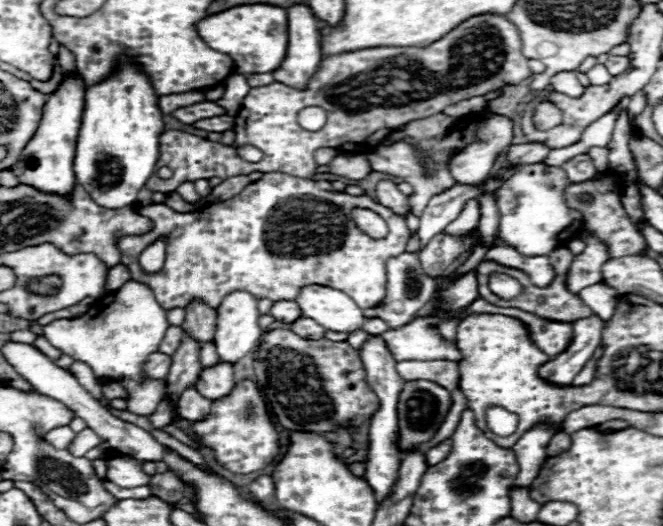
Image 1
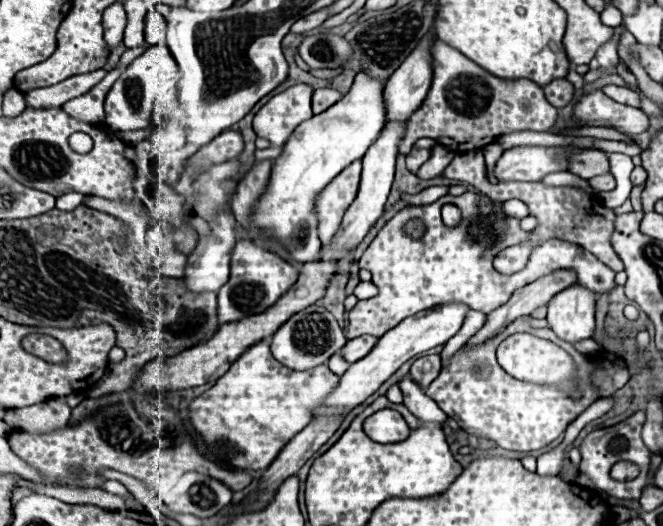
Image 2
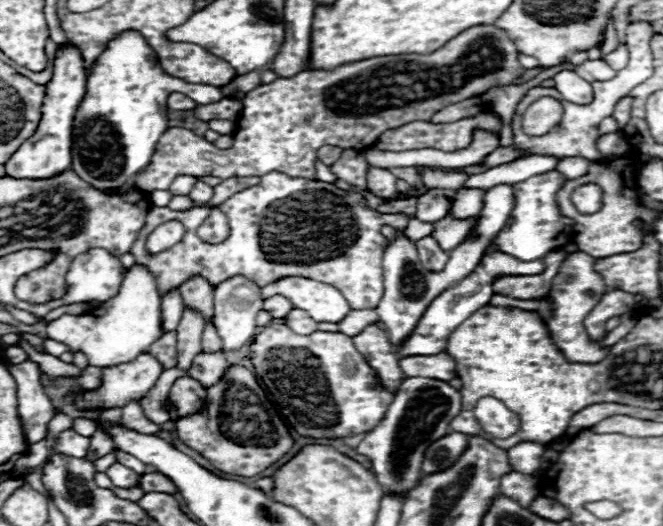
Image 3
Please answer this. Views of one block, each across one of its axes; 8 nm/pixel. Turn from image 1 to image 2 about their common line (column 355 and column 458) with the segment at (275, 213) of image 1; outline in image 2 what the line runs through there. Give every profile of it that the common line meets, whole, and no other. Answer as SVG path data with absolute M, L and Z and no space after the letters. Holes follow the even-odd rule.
M466 192L462 196L442 196L440 200L426 206L406 206L396 212L394 218L378 232L370 242L368 250L358 260L360 268L372 272L372 284L376 284L378 294L368 300L360 300L348 312L348 332L346 338L358 338L364 334L382 336L392 330L406 316L414 316L420 310L428 310L442 302L464 302L472 310L490 314L508 302L514 290L530 284L532 280L546 276L548 272L570 268L578 276L578 284L594 290L596 294L610 292L614 288L614 272L608 270L596 256L588 250L560 240L550 238L534 246L528 264L516 274L500 274L494 270L492 262L504 248L528 240L528 232L520 228L520 220L510 218L502 210L502 202L492 202L484 194ZM444 204L456 204L462 212L458 226L444 226L440 218L440 208ZM410 218L420 218L426 226L426 232L420 240L412 240L404 234L402 226Z

